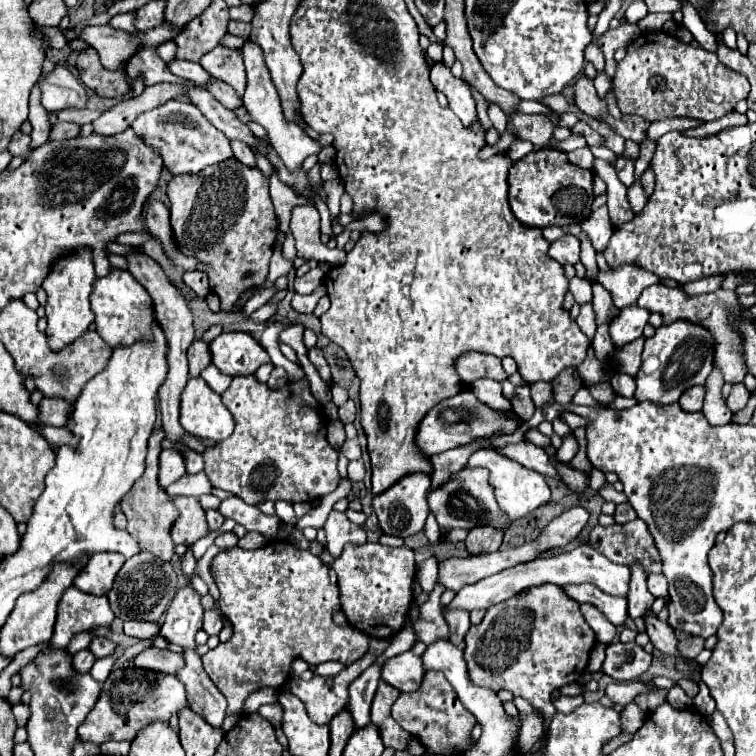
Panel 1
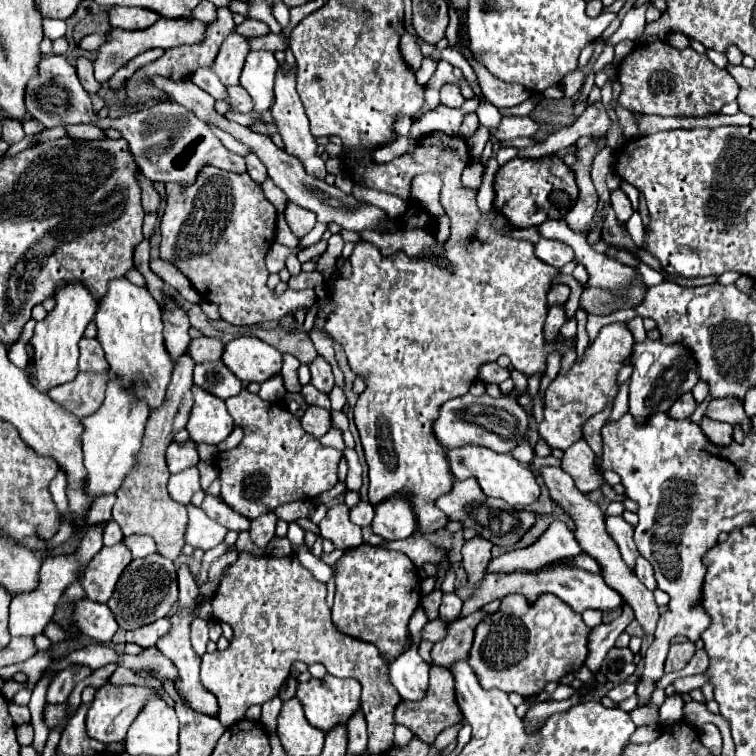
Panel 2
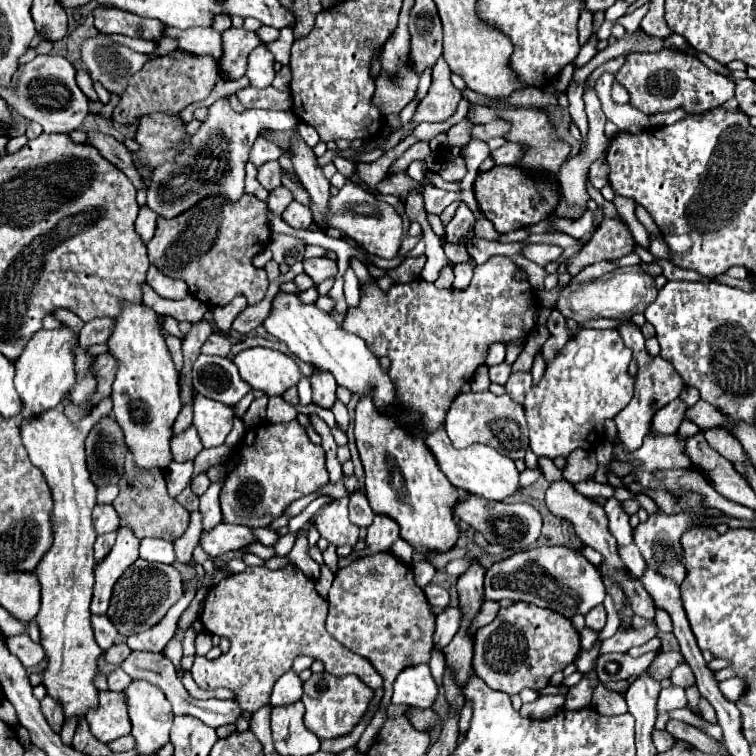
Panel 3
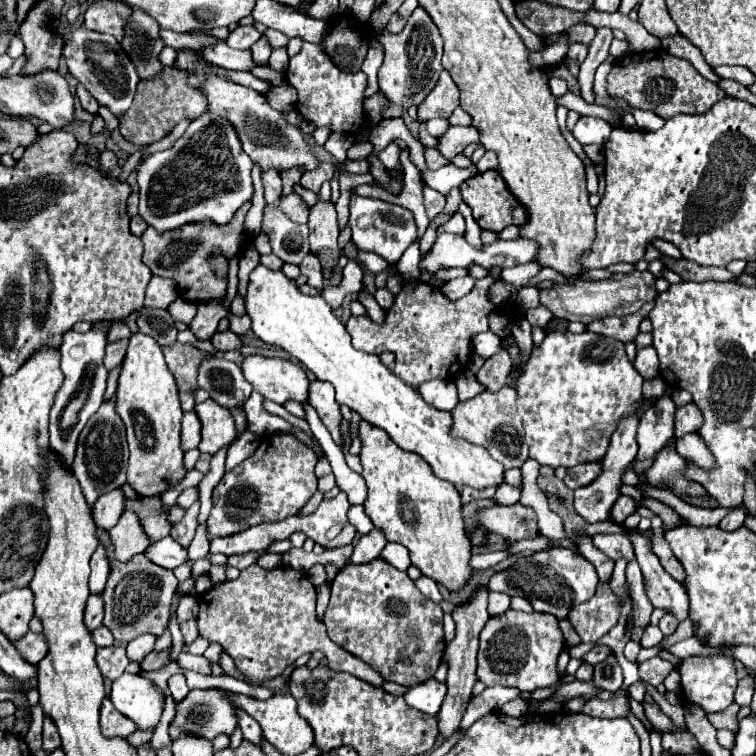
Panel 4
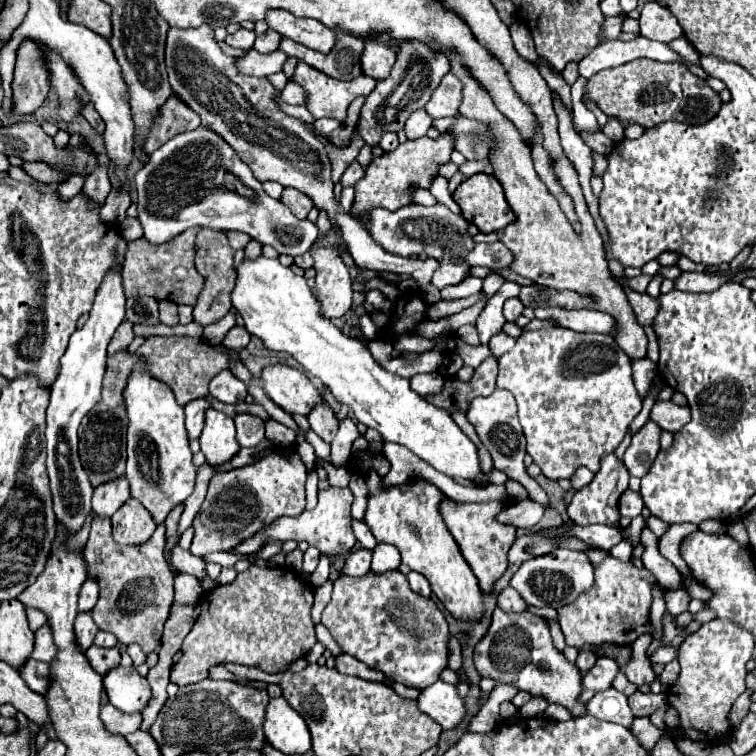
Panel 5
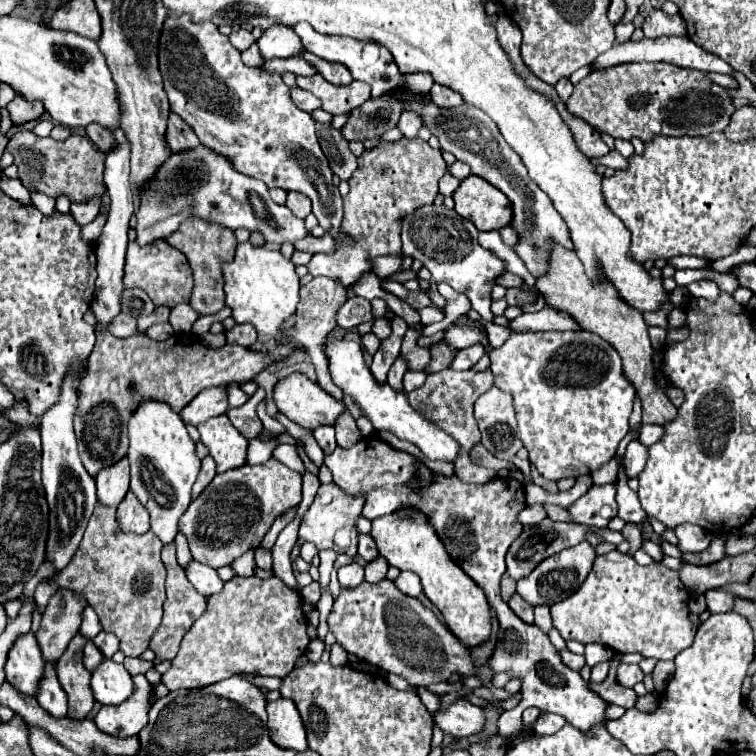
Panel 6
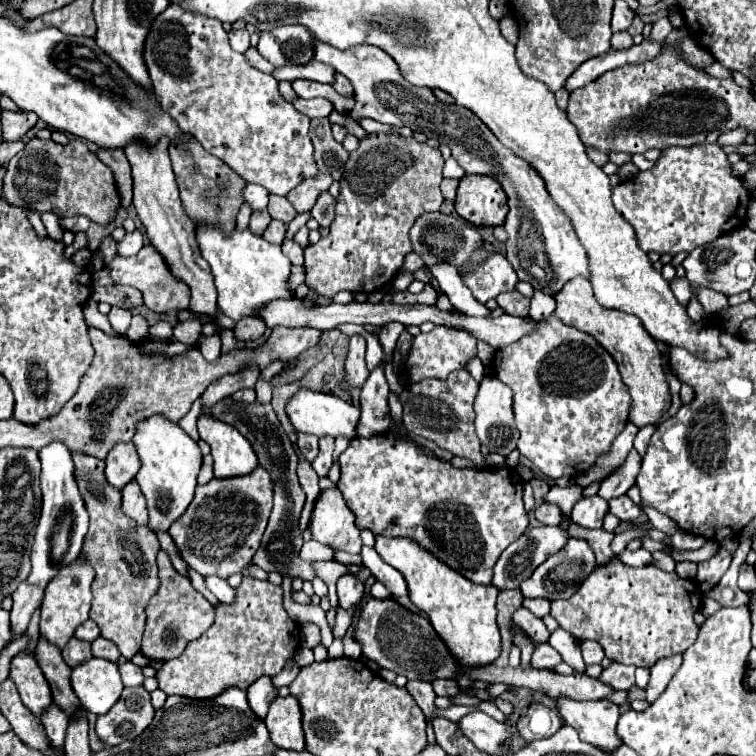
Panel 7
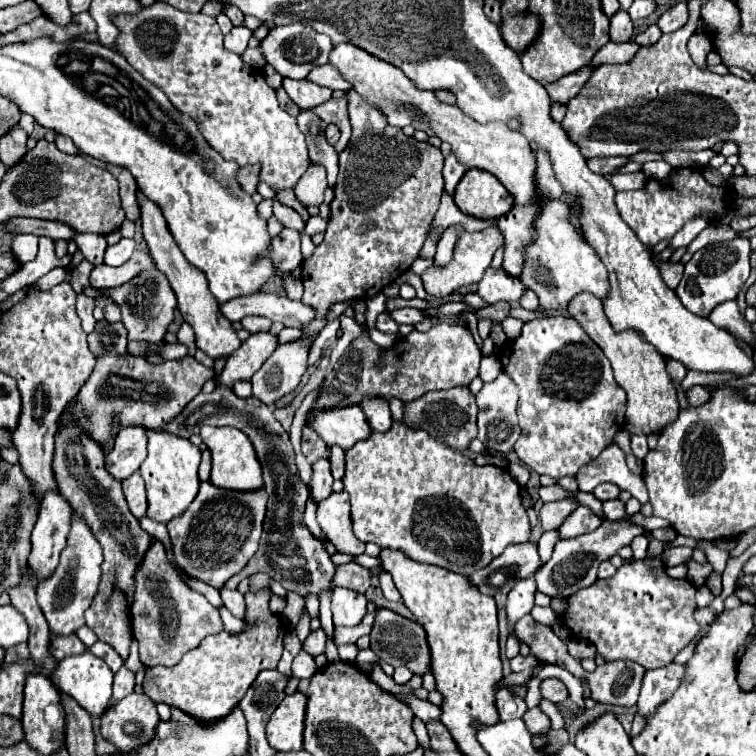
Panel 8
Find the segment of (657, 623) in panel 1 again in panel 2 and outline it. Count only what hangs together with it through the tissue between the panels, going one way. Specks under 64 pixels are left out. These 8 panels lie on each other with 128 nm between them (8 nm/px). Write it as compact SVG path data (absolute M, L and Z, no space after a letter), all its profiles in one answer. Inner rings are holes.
M542 468L542 478L544 478L546 486L548 486L548 492L550 492L552 502L558 504L558 506L574 520L574 524L576 524L574 536L576 536L578 544L582 546L582 550L588 552L588 554L598 562L600 574L602 574L604 582L606 582L610 588L614 588L614 590L624 598L624 602L634 610L634 616L636 616L636 620L640 622L642 630L644 630L646 634L654 634L654 626L656 626L656 622L658 622L658 618L660 618L658 606L656 606L656 602L654 602L654 594L652 594L648 588L644 588L644 584L636 578L636 574L634 574L634 572L626 566L626 562L622 560L616 542L614 542L614 540L608 536L608 532L606 532L606 526L604 526L604 520L606 520L606 518L604 518L602 510L600 510L600 506L594 504L592 500L588 500L586 494L582 494L582 492L576 488L572 476L568 476L562 468Z

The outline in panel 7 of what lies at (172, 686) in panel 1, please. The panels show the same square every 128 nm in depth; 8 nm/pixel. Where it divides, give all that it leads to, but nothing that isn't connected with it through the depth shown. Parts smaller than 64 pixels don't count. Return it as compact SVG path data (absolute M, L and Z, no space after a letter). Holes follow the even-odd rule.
M138 686L138 688L124 688L120 700L110 708L108 714L102 714L96 722L96 734L98 738L108 744L108 746L118 746L124 740L134 740L136 736L140 736L152 722L154 718L154 708L150 704L150 694Z

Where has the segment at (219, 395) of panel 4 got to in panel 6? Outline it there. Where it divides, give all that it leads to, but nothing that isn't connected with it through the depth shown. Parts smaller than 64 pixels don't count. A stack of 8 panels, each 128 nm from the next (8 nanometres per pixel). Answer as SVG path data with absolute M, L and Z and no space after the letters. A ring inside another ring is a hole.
M230 384L228 386L228 402L230 402L232 408L242 406L246 400L248 400L248 396L238 388L238 384Z

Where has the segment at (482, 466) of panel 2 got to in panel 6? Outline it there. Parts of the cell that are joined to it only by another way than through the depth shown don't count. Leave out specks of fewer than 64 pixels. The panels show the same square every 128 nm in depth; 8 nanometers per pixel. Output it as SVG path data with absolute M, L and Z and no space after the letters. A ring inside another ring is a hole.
M242 242L236 246L234 260L222 264L224 276L224 302L232 310L232 318L238 324L252 324L258 332L280 338L280 324L290 318L298 304L298 276L294 272L294 264L284 258L278 250L266 250L264 246L252 246L250 242ZM352 340L328 342L326 344L326 356L330 362L330 374L332 374L334 384L342 392L350 394L356 400L362 414L374 424L376 430L390 430L398 438L416 444L432 460L448 460L448 462L456 460L456 456L458 456L456 440L452 440L446 432L440 432L430 420L426 420L424 416L414 412L406 400L406 392L396 394L388 384L378 384L372 378L366 362L362 358L362 346L360 344L352 342Z

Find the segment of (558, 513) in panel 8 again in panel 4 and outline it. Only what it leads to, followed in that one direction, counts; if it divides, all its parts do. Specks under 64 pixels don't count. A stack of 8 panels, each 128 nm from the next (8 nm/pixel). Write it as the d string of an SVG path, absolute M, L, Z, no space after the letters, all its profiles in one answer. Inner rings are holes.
M522 504L490 506L478 512L478 522L492 534L500 534L512 540L530 540L538 536L536 512Z

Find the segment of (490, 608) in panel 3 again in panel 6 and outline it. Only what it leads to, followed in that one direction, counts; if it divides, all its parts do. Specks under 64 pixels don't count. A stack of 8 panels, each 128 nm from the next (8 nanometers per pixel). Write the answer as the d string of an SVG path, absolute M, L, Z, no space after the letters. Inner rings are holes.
M514 594L514 596L510 598L508 606L512 608L512 612L514 612L520 620L524 620L526 624L534 624L534 610L532 610L532 606L530 606L526 600L522 600L518 594Z

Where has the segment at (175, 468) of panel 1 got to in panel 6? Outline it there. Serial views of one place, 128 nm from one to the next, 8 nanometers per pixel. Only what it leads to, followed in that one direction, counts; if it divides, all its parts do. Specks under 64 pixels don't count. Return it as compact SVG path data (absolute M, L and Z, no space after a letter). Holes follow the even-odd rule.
M208 388L204 392L200 392L200 396L196 396L196 400L192 400L192 404L188 404L180 416L184 422L190 422L194 426L198 426L200 422L212 418L212 416L220 416L228 410L228 394L226 388Z

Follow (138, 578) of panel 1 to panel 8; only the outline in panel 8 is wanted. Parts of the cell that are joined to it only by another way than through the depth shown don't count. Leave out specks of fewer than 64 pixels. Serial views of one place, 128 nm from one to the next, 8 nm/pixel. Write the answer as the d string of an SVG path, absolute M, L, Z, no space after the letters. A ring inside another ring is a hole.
M58 420L52 472L60 494L70 502L70 506L82 512L88 526L92 528L92 534L96 536L104 550L102 582L92 602L92 608L88 608L86 612L86 626L94 630L98 640L110 644L122 656L122 660L126 660L132 638L130 630L130 604L134 596L132 576L140 566L144 552L150 548L150 536L140 528L138 520L128 510L120 480L110 476L108 470L104 468L98 442L88 432L84 432L80 424Z

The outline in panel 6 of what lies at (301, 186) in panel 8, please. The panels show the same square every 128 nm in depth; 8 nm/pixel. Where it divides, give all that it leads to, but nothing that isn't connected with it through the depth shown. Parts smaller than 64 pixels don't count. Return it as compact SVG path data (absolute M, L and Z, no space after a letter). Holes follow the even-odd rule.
M288 192L286 206L300 218L306 218L310 214L310 200L302 192Z

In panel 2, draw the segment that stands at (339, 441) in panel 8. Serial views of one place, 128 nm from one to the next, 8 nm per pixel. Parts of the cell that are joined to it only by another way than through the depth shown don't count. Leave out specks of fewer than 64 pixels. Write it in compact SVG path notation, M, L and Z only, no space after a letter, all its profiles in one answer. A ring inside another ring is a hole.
M254 336L228 342L222 362L246 384L262 384L282 370L282 354Z

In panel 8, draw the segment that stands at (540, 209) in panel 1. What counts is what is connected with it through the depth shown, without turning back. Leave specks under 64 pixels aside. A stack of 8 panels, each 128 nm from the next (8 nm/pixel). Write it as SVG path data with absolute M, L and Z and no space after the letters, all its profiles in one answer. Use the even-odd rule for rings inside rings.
M472 168L464 174L454 194L456 206L474 218L500 218L514 206L514 196L506 192L502 182L486 170Z

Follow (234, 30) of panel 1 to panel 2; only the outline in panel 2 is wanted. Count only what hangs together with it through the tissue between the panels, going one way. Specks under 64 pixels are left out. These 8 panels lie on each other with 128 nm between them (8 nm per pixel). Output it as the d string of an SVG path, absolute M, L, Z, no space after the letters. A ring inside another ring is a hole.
M248 18L240 26L236 26L236 32L240 32L246 38L258 38L258 36L266 36L270 32L270 28L264 22L258 22L258 20Z

